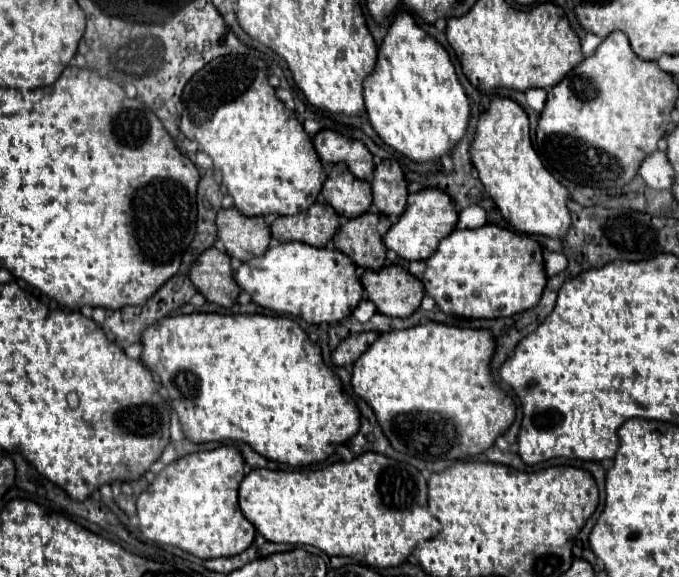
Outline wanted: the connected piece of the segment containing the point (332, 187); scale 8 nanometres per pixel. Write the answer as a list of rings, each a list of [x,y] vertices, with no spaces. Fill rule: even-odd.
[[[334,164],[328,168],[322,196],[326,204],[330,204],[344,218],[356,218],[358,214],[364,214],[372,204],[370,184],[356,180],[348,172],[346,164]]]

